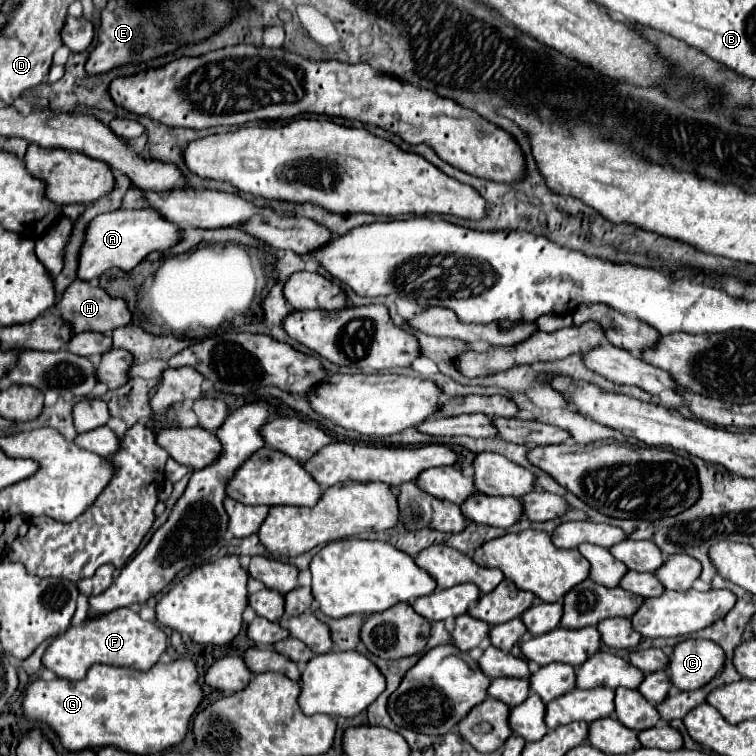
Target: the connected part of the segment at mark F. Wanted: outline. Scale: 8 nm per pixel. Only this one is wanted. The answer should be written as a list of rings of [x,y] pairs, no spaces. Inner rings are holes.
[[[124,607],[114,609],[104,615],[84,619],[80,625],[70,625],[66,633],[58,635],[42,655],[42,665],[54,671],[58,677],[82,679],[86,669],[94,663],[134,667],[138,671],[148,671],[158,657],[168,647],[168,637],[160,625],[144,621],[136,611]]]

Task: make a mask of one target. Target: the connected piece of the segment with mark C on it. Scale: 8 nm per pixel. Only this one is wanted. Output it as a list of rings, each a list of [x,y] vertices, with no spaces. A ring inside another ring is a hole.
[[[686,639],[672,647],[666,673],[680,691],[692,691],[708,683],[724,665],[720,645],[708,639]]]

